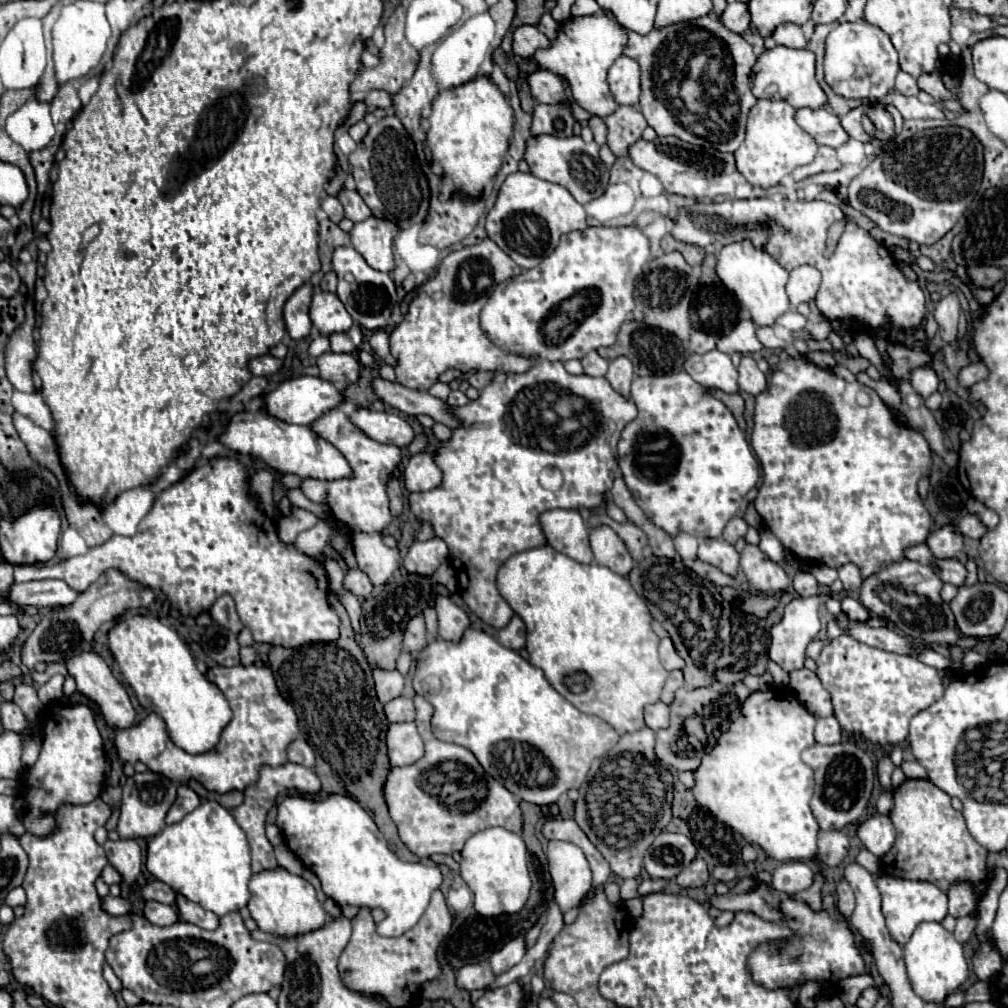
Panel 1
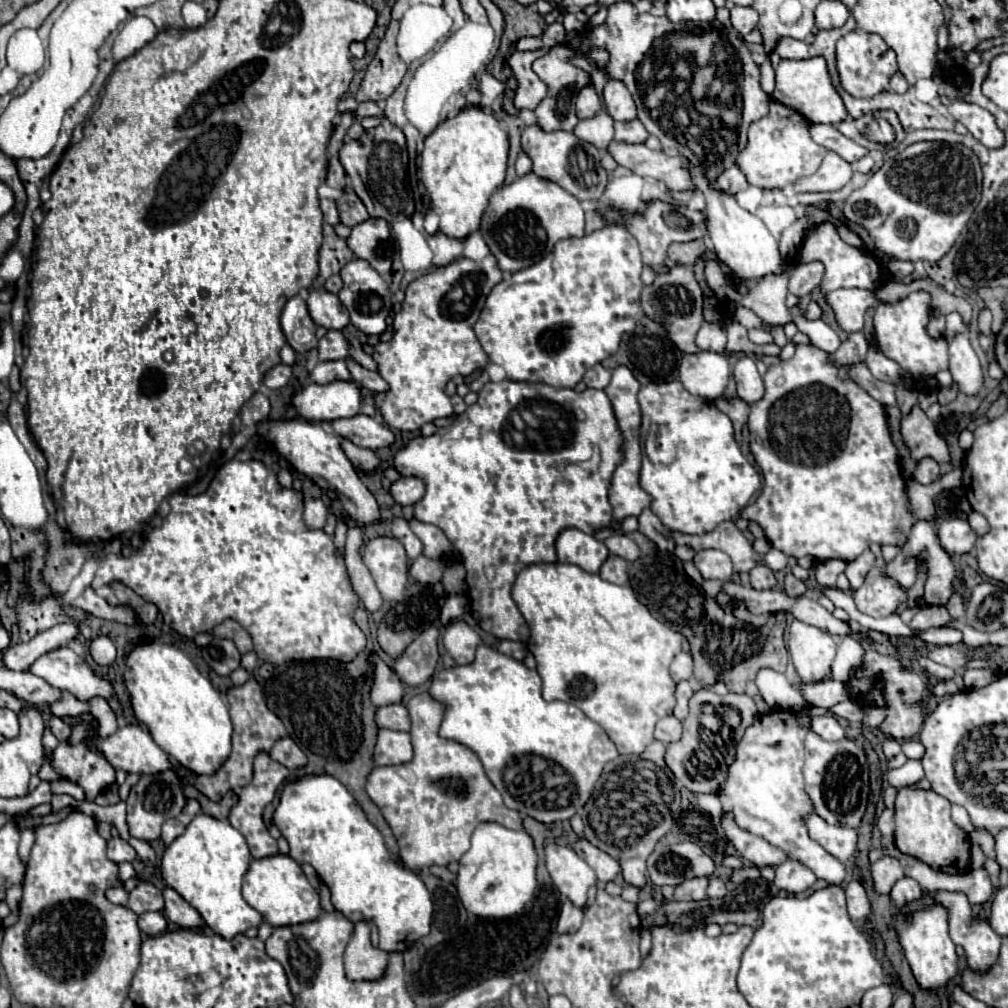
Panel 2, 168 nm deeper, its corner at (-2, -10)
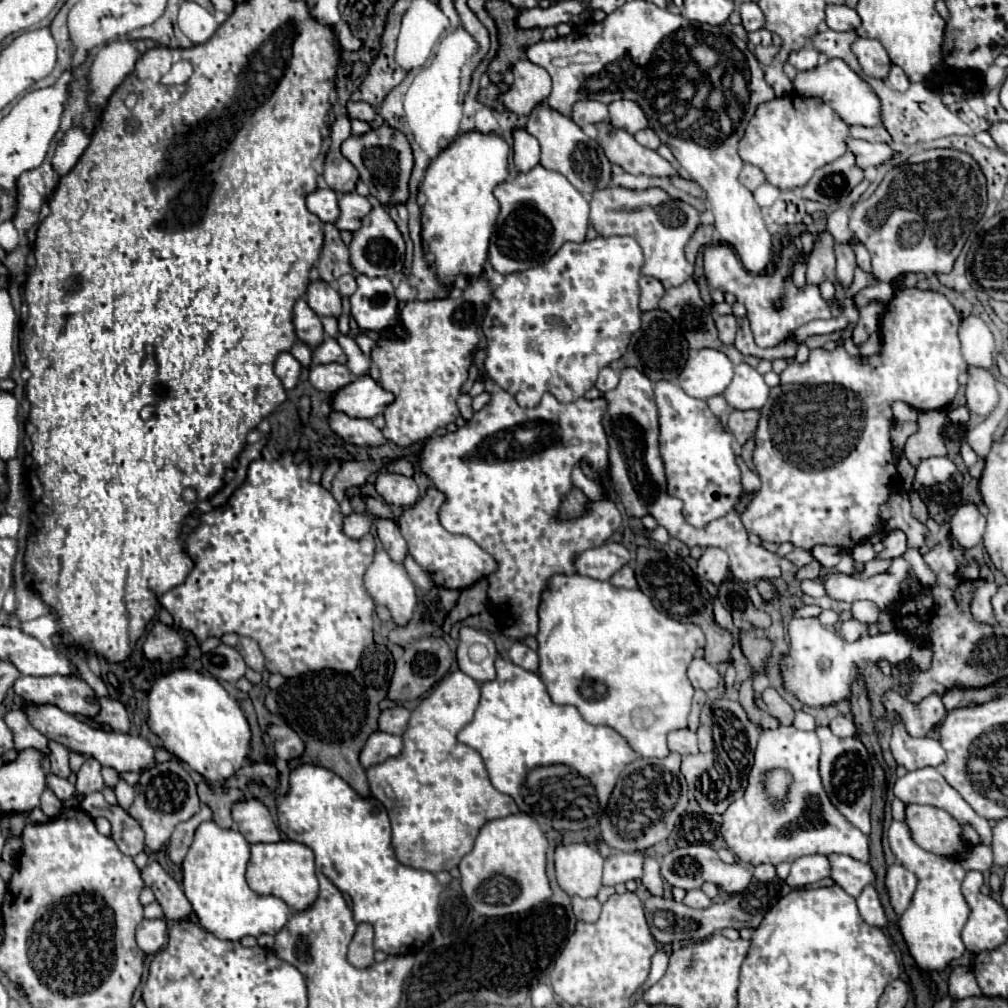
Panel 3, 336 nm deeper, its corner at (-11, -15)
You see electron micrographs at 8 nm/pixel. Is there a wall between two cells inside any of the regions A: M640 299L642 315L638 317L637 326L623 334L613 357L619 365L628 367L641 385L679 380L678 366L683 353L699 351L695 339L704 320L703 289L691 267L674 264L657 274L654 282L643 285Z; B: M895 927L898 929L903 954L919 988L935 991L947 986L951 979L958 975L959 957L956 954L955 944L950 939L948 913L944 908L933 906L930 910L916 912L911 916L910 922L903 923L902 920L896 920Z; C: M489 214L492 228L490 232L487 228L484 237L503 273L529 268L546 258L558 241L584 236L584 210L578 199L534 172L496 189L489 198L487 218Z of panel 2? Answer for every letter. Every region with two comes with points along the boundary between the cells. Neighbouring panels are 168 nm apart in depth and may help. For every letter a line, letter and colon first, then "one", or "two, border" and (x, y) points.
A: two, border (642, 315), (644, 314), (658, 321), (666, 336), (682, 353)
B: one
C: one

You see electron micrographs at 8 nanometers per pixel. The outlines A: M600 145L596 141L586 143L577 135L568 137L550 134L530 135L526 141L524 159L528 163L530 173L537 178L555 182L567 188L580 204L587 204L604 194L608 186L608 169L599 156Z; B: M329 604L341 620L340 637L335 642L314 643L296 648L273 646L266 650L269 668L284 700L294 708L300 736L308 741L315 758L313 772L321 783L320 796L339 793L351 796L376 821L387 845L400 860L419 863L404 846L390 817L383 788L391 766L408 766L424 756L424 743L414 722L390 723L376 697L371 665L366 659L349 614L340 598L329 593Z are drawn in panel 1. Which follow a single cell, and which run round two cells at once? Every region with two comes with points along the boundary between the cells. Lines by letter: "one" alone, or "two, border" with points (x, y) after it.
A: one
B: two, border (388, 726), (384, 733), (384, 743), (386, 755), (391, 765)

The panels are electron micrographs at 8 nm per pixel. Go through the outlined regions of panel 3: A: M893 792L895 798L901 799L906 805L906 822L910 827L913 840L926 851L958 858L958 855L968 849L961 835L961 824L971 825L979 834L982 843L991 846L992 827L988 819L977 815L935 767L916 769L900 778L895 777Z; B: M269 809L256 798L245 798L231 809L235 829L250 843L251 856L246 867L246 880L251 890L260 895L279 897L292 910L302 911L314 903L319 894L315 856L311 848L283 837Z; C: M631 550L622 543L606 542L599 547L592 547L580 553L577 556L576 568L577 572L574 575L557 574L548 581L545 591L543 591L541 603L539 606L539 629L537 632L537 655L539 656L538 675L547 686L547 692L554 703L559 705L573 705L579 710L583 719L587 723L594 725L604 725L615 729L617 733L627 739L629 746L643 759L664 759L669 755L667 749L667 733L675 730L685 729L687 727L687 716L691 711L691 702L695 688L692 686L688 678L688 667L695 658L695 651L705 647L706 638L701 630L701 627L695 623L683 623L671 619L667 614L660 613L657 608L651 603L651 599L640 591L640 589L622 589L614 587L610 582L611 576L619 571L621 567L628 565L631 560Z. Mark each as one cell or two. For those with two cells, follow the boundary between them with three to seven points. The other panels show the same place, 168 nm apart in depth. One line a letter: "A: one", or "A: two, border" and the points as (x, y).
A: two, border (906, 806), (910, 803), (916, 803), (943, 808), (960, 824)
B: two, border (283, 837), (275, 842), (253, 842), (250, 844)
C: two, border (575, 572), (598, 580), (609, 581)

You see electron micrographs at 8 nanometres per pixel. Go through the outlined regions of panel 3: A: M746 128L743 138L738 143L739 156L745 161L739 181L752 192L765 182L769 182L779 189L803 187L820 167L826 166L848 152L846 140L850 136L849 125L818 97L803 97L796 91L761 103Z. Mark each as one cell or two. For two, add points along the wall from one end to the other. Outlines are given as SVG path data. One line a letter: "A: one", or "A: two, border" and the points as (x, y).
A: two, border (745, 163), (750, 162), (754, 164), (764, 174), (766, 181)

